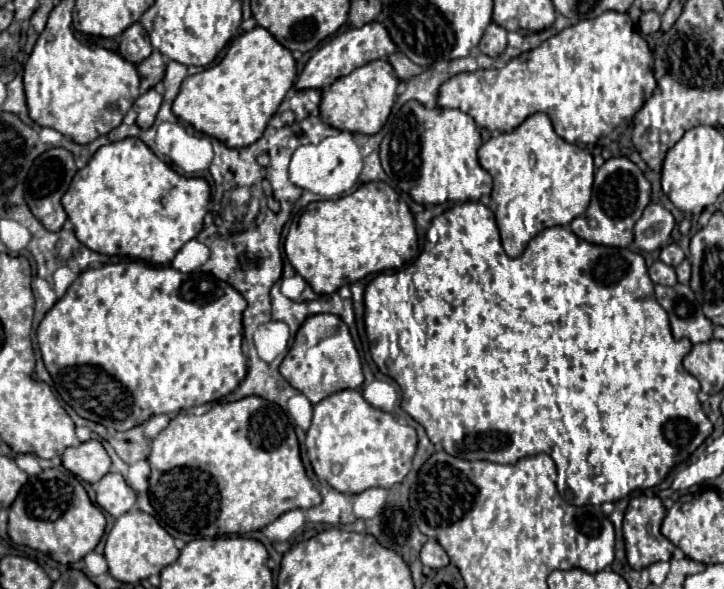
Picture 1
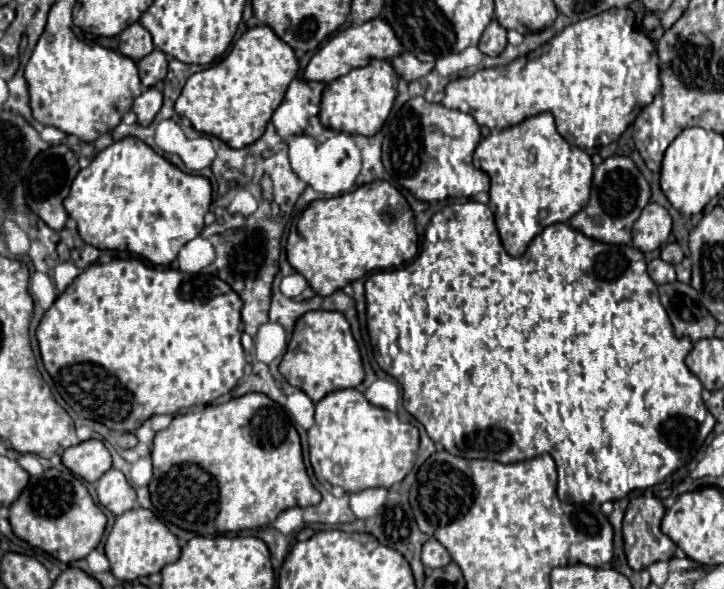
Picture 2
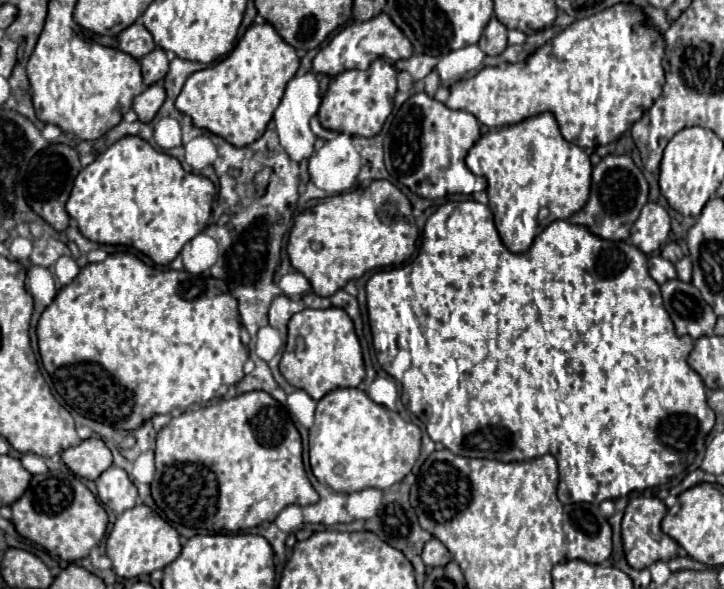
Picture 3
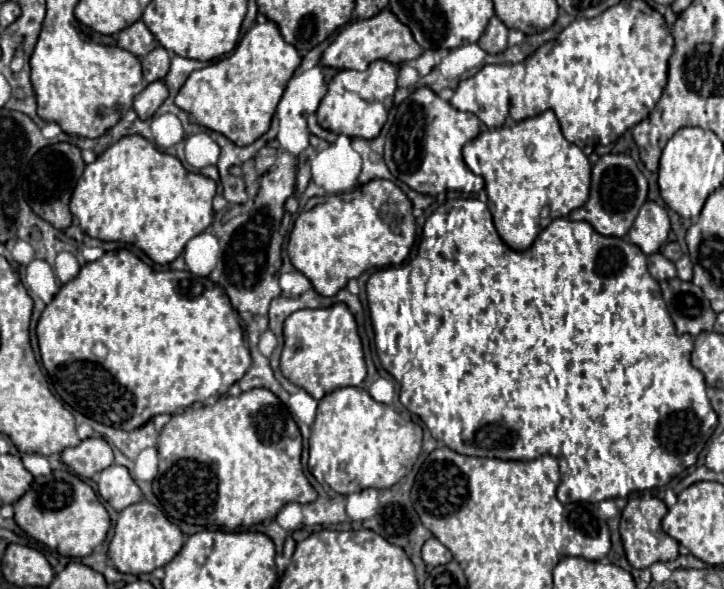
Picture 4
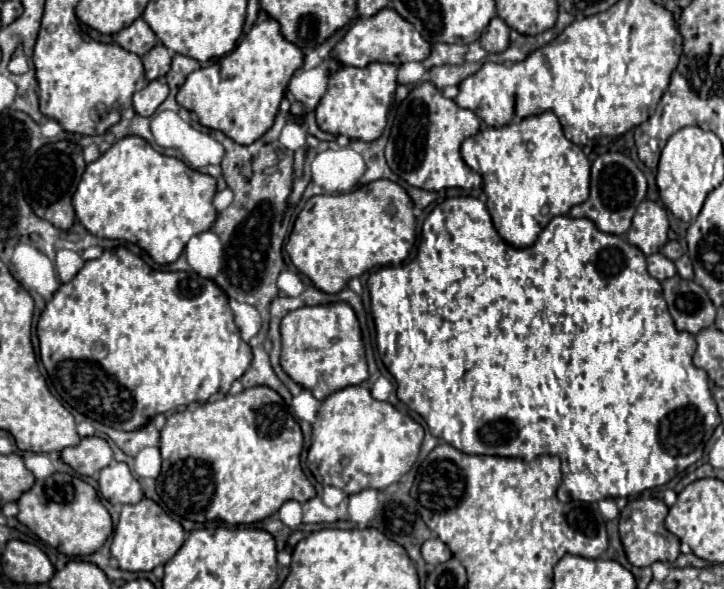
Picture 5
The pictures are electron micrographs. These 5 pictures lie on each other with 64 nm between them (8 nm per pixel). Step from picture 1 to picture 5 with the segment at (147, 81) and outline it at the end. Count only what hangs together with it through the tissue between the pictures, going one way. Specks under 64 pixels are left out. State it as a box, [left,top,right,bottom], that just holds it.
[142,44,172,80]

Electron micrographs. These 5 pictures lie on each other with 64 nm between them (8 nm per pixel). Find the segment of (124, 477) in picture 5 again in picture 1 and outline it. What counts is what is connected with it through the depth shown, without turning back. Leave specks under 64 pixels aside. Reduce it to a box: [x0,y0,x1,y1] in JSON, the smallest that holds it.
[94,472,136,518]

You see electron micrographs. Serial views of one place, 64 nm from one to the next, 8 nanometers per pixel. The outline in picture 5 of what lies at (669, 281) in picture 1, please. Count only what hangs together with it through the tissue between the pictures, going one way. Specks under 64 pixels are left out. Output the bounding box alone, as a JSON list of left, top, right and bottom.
[648,252,676,280]

